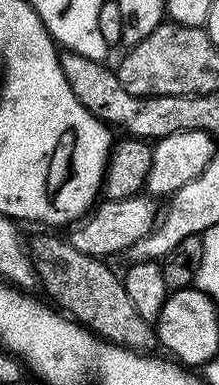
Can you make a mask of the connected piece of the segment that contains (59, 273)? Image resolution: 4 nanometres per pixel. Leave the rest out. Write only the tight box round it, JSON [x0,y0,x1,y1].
[29,232,159,352]

